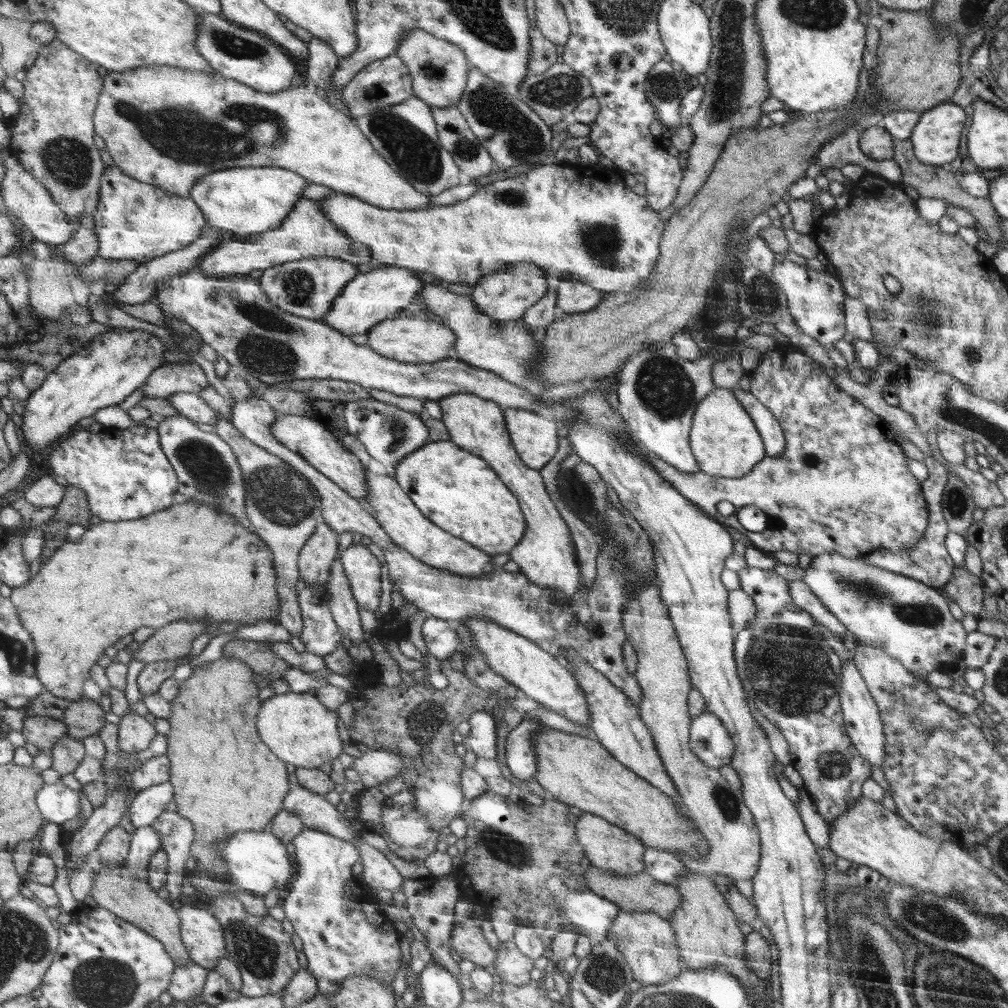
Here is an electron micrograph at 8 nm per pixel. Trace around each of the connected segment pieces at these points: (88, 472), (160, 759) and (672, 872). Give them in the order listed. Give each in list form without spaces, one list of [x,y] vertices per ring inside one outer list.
[[[142,424],[121,432],[106,428],[99,434],[92,434],[88,429],[76,432],[50,451],[48,462],[58,476],[67,479],[68,484],[79,486],[89,494],[91,511],[104,521],[138,520],[165,511],[176,504],[178,489],[181,487],[177,469],[163,449],[159,430]]]
[[[169,753],[155,756],[133,773],[134,793],[141,793],[147,788],[164,784],[172,779],[172,760]]]
[[[646,846],[644,856],[645,870],[654,880],[662,881],[664,884],[674,885],[679,882],[683,874],[689,869],[684,862],[680,861],[675,853]]]

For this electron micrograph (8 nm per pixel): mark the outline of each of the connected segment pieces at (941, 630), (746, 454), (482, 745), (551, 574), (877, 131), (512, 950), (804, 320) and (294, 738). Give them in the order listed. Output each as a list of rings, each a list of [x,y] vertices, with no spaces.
[[[825,552],[825,554],[815,556],[810,563],[808,568],[804,569],[804,575],[802,576],[802,581],[804,581],[809,587],[810,590],[818,597],[818,600],[821,600],[821,603],[832,613],[842,624],[844,624],[845,628],[854,633],[857,637],[857,641],[861,644],[868,644],[870,647],[880,648],[887,656],[893,657],[897,659],[900,664],[904,665],[906,669],[908,669],[914,675],[920,674],[920,677],[924,679],[924,674],[928,674],[933,670],[943,671],[948,667],[951,667],[954,662],[958,662],[962,657],[962,652],[964,652],[964,640],[966,640],[966,632],[964,632],[964,628],[962,628],[962,624],[958,622],[958,620],[954,620],[952,618],[952,614],[948,612],[948,604],[946,604],[946,600],[936,592],[936,590],[932,590],[930,586],[926,586],[923,582],[919,580],[914,580],[912,577],[907,577],[901,574],[897,574],[897,572],[890,572],[885,568],[880,568],[867,563],[865,559],[866,556],[852,558],[842,556],[837,552]]]
[[[715,388],[698,403],[689,443],[702,472],[722,478],[740,478],[749,474],[766,456],[760,435],[760,430],[736,394],[730,388]]]
[[[474,711],[467,722],[470,724],[470,733],[463,737],[463,745],[482,758],[496,758],[497,732],[491,711]]]
[[[470,393],[448,395],[444,399],[438,399],[437,402],[442,410],[441,421],[446,425],[449,441],[462,446],[468,452],[474,452],[476,456],[486,460],[498,472],[497,475],[500,480],[506,480],[504,483],[520,501],[521,511],[524,513],[528,527],[521,542],[509,552],[510,558],[519,564],[521,568],[519,572],[525,574],[530,582],[543,585],[548,592],[560,592],[564,600],[571,600],[577,594],[579,586],[581,586],[580,559],[577,556],[576,542],[573,540],[572,532],[561,515],[561,511],[549,496],[549,492],[545,487],[544,477],[538,469],[530,468],[518,456],[512,438],[509,436],[509,432],[506,432],[508,425],[504,424],[505,416],[502,416],[502,410],[498,408],[498,403],[482,397],[476,397]]]
[[[883,126],[866,129],[860,135],[859,148],[876,161],[889,161],[896,155],[895,140]]]
[[[512,940],[501,942],[496,951],[497,960],[492,964],[491,970],[497,980],[522,986],[531,981],[530,971],[534,960],[524,956]]]
[[[788,259],[776,262],[771,275],[779,290],[785,294],[787,305],[799,326],[808,336],[817,340],[822,346],[832,348],[834,342],[844,336],[844,293],[840,282],[828,271],[818,272],[807,265],[796,264]]]
[[[308,693],[274,695],[266,700],[262,716],[258,716],[258,732],[262,740],[270,744],[270,750],[281,760],[295,767],[318,768],[334,761],[342,752],[342,740],[338,736],[338,716],[328,710],[318,698]]]

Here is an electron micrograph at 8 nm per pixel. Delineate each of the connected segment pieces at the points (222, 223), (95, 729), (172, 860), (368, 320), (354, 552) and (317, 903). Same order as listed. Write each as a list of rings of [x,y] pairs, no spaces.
[[[277,167],[234,168],[212,172],[204,176],[191,197],[204,211],[211,229],[206,229],[208,237],[214,238],[214,228],[224,230],[220,240],[230,240],[230,236],[246,236],[253,233],[271,231],[278,228],[297,207],[302,190],[310,184],[296,172]]]
[[[87,697],[80,702],[73,702],[62,719],[72,736],[84,740],[87,736],[100,734],[109,724],[102,704]]]
[[[166,811],[153,827],[160,833],[163,848],[169,854],[169,884],[170,901],[178,905],[182,896],[182,884],[186,880],[186,867],[192,858],[197,830],[195,822],[178,811]]]
[[[383,265],[363,272],[345,288],[341,296],[338,296],[322,320],[346,336],[365,334],[386,318],[392,320],[398,308],[404,308],[418,298],[418,294],[424,289],[416,276],[418,274],[414,274],[414,271],[408,268],[392,265]]]
[[[359,539],[342,549],[340,561],[354,600],[362,608],[373,611],[380,604],[380,562],[370,551],[368,543]]]
[[[305,828],[297,834],[291,843],[294,844],[293,862],[297,875],[281,904],[286,917],[303,942],[303,951],[308,959],[308,971],[317,980],[318,993],[335,993],[350,975],[372,975],[375,979],[392,983],[396,970],[400,968],[400,940],[391,920],[384,920],[384,914],[378,912],[369,899],[368,892],[362,887],[356,876],[352,875],[352,865],[360,857],[356,845],[340,837]]]

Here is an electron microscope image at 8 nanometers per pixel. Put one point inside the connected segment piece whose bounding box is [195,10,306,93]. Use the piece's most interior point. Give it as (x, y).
(233, 51)

